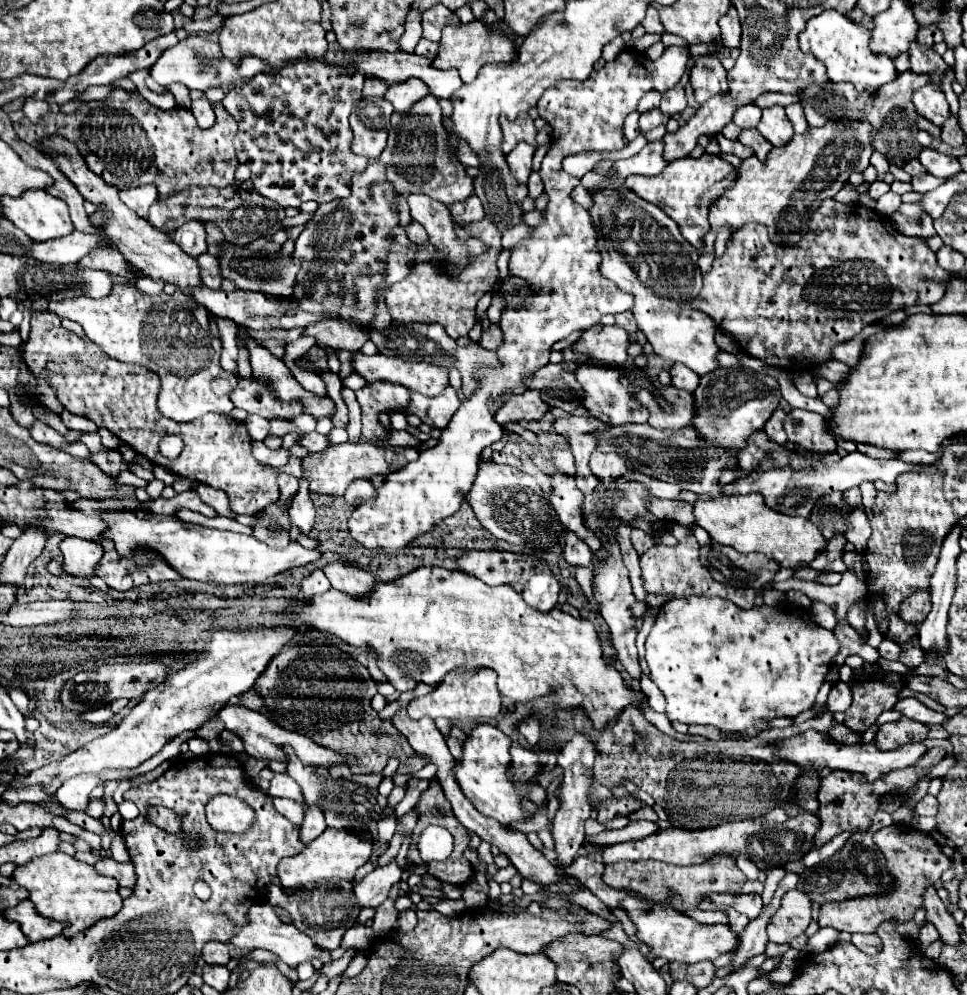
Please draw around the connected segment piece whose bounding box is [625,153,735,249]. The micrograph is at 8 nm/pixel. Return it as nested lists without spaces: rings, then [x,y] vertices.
[[[703,153],[699,159],[685,157],[669,161],[667,167],[653,177],[641,177],[641,175],[627,177],[625,183],[641,199],[665,209],[665,213],[669,213],[669,217],[673,217],[677,225],[681,225],[681,233],[685,233],[685,239],[699,249],[705,233],[709,231],[709,221],[707,221],[709,201],[713,201],[713,197],[719,197],[733,183],[733,177],[735,177],[735,167],[731,163],[727,163],[717,155]]]

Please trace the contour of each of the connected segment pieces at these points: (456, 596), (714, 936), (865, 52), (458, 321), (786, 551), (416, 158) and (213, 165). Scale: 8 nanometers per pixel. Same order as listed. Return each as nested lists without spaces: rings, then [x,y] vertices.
[[[419,567],[395,581],[375,583],[373,589],[363,597],[351,597],[343,591],[329,589],[309,599],[291,599],[287,601],[287,607],[281,615],[285,619],[309,625],[319,633],[335,635],[355,649],[375,653],[379,669],[401,693],[415,689],[419,683],[435,685],[443,679],[443,675],[457,667],[491,667],[497,671],[497,685],[501,695],[505,695],[511,703],[531,703],[537,697],[549,695],[553,685],[557,689],[555,703],[561,707],[583,707],[595,729],[601,729],[609,719],[621,715],[625,707],[637,707],[641,701],[645,701],[643,693],[629,689],[621,673],[605,663],[601,643],[591,621],[575,619],[557,607],[539,611],[527,605],[513,589],[513,585],[491,587],[461,571],[443,567]]]
[[[625,897],[621,901],[621,909],[627,913],[629,921],[637,927],[637,939],[649,947],[655,957],[663,957],[667,961],[679,963],[697,963],[697,961],[715,961],[721,953],[731,951],[739,937],[731,933],[727,925],[703,925],[689,915],[683,915],[665,905],[651,905],[645,909],[645,901],[637,897]]]
[[[827,9],[807,21],[805,29],[799,33],[799,47],[803,53],[813,53],[827,67],[827,77],[833,83],[849,81],[857,91],[875,93],[881,85],[893,81],[897,77],[897,71],[889,57],[877,57],[875,53],[871,53],[869,37],[871,33],[867,29],[855,25],[839,11]]]
[[[485,219],[465,227],[465,231],[469,231],[473,237],[489,245],[489,251],[479,255],[455,281],[451,281],[451,275],[445,271],[445,267],[431,267],[431,263],[411,265],[411,273],[403,281],[391,285],[389,293],[385,295],[393,321],[401,325],[439,323],[445,327],[447,335],[453,339],[465,337],[473,329],[477,301],[495,285],[499,277],[497,257],[501,253],[501,235],[497,233],[497,229],[493,229],[493,223]]]
[[[759,493],[719,497],[707,501],[699,499],[693,505],[693,513],[697,525],[701,525],[713,541],[729,545],[739,553],[763,553],[777,561],[781,567],[799,569],[803,565],[809,565],[821,551],[827,549],[825,537],[809,519],[789,517],[767,509]]]
[[[433,95],[421,99],[409,113],[393,113],[387,147],[381,153],[381,161],[387,165],[387,177],[401,195],[425,193],[435,201],[451,207],[473,195],[473,177],[465,173],[461,163],[453,165],[447,157],[449,145],[445,145],[445,129],[441,129],[441,107]]]
[[[115,89],[103,101],[81,103],[79,111],[73,115],[49,113],[39,123],[21,121],[15,125],[15,133],[47,157],[49,151],[41,147],[41,139],[61,135],[77,145],[87,167],[105,183],[117,189],[127,189],[155,181],[159,193],[157,199],[165,201],[169,195],[191,185],[213,185],[225,189],[235,183],[235,169],[239,161],[235,157],[233,137],[237,133],[237,121],[221,103],[215,103],[215,115],[217,123],[213,127],[199,129],[189,109],[175,107],[173,111],[161,111],[159,107],[149,105],[137,91],[127,93],[123,89]]]

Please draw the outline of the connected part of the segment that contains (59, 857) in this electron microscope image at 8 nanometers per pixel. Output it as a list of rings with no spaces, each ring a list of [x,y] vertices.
[[[61,851],[35,857],[31,863],[19,865],[13,871],[13,879],[19,887],[25,887],[29,891],[29,901],[35,905],[37,913],[47,919],[67,923],[67,927],[63,929],[65,937],[75,937],[97,921],[113,917],[123,903],[117,893],[119,885],[115,879],[99,875],[91,865],[75,861],[71,855],[65,855]]]

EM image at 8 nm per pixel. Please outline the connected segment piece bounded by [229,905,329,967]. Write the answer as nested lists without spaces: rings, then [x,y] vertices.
[[[253,905],[247,913],[245,925],[235,925],[235,935],[231,937],[229,945],[241,949],[241,951],[253,951],[253,949],[269,949],[273,951],[281,961],[285,961],[289,967],[297,967],[303,961],[309,961],[311,957],[319,957],[323,963],[329,963],[329,953],[321,951],[313,945],[313,941],[301,933],[295,925],[285,925],[279,921],[279,917],[273,911],[265,911],[265,905]]]

